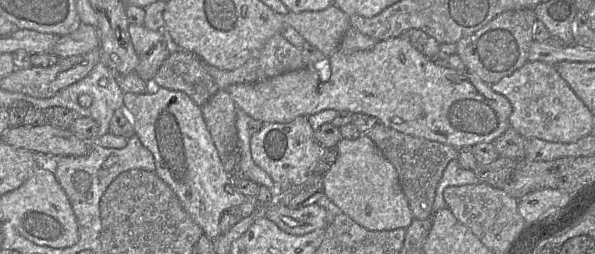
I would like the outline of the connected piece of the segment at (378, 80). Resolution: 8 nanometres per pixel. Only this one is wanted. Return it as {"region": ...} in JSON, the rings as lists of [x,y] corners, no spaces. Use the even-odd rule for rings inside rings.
{"region":[[[404,36],[379,41],[370,50],[345,54],[340,50],[332,53],[328,60],[314,64],[317,68],[304,67],[282,75],[251,84],[234,84],[227,91],[239,109],[252,119],[268,123],[290,123],[301,116],[311,116],[332,109],[337,112],[349,111],[353,114],[370,115],[379,123],[418,138],[425,138],[448,144],[460,150],[479,143],[493,143],[509,127],[512,106],[509,100],[494,92],[491,86],[467,71],[456,71],[437,65],[425,57]],[[323,64],[321,74],[329,73],[329,79],[322,81],[314,70]]]}

